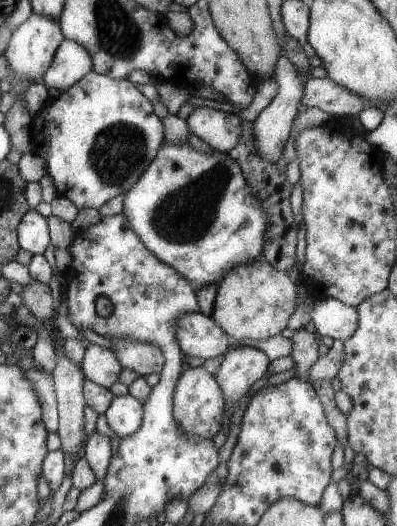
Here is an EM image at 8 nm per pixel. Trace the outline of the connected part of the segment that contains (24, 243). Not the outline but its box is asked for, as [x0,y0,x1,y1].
[17,208,49,254]

